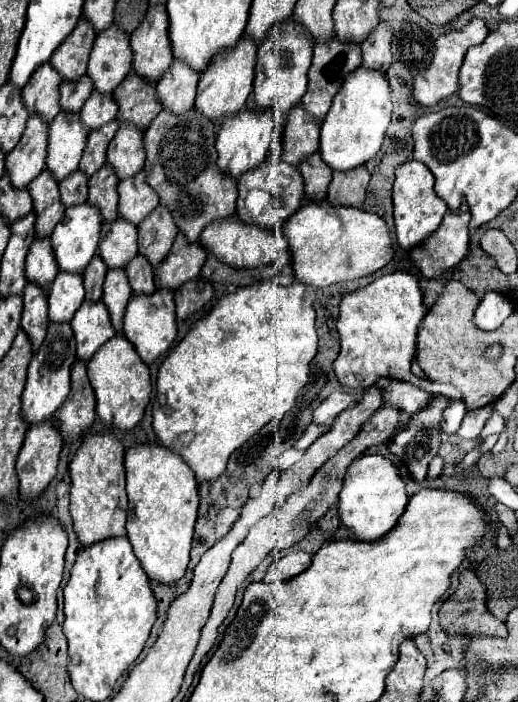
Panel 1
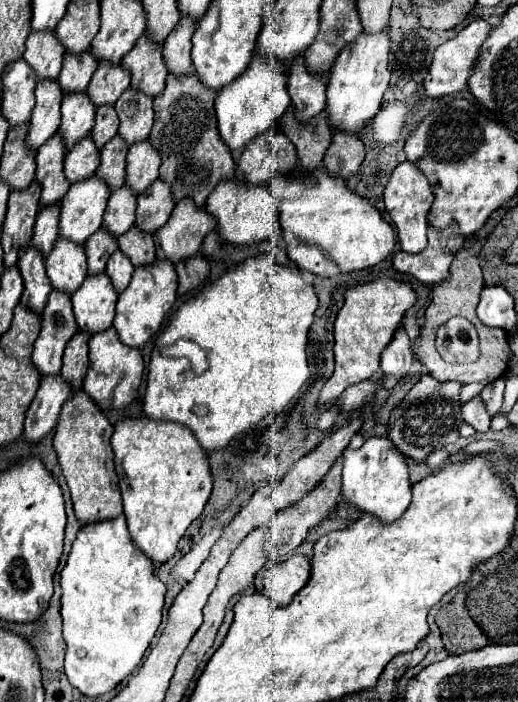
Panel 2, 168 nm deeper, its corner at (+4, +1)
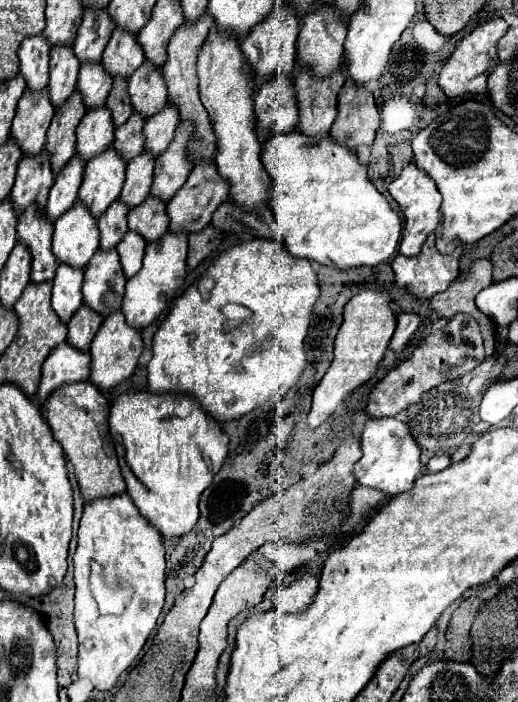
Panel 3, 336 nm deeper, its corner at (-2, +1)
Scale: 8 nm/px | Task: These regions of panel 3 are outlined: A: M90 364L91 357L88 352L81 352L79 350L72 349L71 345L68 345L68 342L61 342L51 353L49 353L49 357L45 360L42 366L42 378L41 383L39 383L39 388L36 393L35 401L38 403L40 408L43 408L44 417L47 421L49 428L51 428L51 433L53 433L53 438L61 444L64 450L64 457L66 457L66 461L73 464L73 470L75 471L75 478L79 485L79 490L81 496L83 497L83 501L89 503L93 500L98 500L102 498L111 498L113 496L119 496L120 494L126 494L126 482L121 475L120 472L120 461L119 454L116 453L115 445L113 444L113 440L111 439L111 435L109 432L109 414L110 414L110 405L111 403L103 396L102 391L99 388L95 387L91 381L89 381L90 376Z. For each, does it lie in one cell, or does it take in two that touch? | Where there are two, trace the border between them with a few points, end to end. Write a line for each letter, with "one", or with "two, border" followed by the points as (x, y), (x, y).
A: two, border (88, 381), (71, 382), (57, 388), (47, 398), (43, 407)

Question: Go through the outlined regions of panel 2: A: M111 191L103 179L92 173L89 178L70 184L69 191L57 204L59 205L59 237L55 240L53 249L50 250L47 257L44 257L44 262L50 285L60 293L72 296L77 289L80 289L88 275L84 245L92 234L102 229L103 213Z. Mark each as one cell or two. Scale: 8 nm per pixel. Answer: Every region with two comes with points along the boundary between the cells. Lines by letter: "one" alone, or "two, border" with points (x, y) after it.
A: two, border (59, 236), (70, 240), (74, 244), (83, 245)

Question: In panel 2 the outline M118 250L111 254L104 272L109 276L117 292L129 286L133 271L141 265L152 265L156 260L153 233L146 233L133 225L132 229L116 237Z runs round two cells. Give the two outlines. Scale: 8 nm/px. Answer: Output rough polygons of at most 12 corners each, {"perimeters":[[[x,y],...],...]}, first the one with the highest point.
{"perimeters":[[[133,225],[116,237],[133,266],[156,260],[153,233]],[[121,250],[111,254],[104,272],[117,292],[129,286],[135,266]]]}

